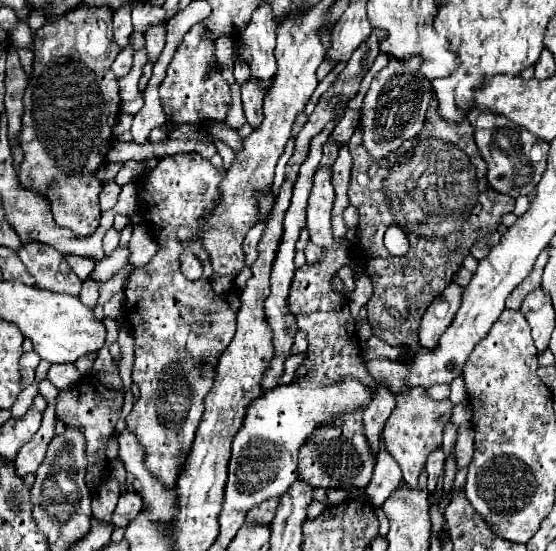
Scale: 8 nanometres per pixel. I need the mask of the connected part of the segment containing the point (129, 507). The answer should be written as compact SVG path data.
M126 492L120 496L118 506L112 514L112 524L118 528L126 528L132 518L136 518L142 512L142 498L136 492Z

